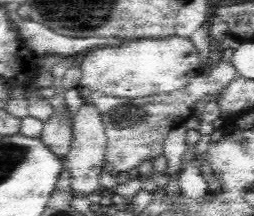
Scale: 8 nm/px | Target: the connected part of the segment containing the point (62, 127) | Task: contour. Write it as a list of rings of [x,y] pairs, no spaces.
[[[53,113],[53,117],[45,123],[43,135],[39,139],[49,147],[53,155],[65,161],[73,143],[73,129],[69,127],[67,113],[65,117],[61,117],[61,113]]]

